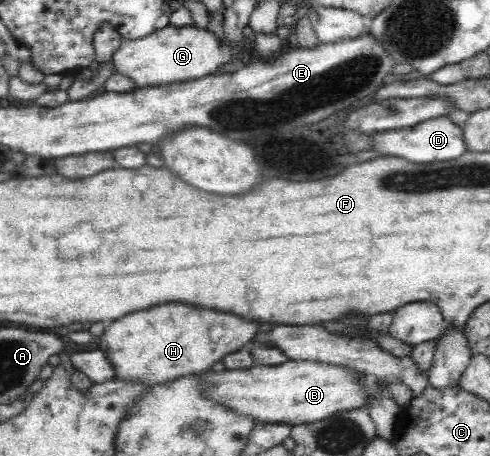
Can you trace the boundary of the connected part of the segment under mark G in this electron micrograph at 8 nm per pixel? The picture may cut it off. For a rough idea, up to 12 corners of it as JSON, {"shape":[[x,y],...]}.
{"shape":[[169,24],[122,40],[110,61],[138,89],[213,75],[230,45]]}

